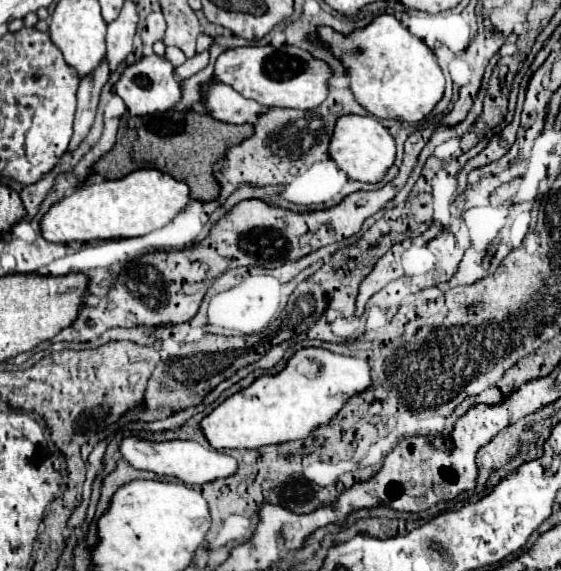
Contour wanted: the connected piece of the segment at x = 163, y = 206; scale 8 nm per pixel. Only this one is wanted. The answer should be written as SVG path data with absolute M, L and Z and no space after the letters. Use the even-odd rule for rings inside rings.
M143 168L121 180L105 180L101 184L85 184L61 202L51 206L43 216L43 238L49 242L89 242L109 238L137 238L169 224L191 202L189 186L173 176Z

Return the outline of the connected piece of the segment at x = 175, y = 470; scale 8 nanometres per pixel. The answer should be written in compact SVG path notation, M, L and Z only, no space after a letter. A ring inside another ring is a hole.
M125 438L119 448L121 456L139 470L149 470L159 476L173 476L185 484L207 484L219 478L229 478L239 470L239 464L233 456L213 450L213 448L203 448L199 442L189 442L189 440L173 440L173 442L149 442L141 438Z

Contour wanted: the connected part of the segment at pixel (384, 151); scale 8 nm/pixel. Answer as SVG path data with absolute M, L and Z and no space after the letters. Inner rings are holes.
M349 114L337 120L337 126L333 130L333 142L329 144L329 156L349 178L377 184L395 164L395 140L377 118Z

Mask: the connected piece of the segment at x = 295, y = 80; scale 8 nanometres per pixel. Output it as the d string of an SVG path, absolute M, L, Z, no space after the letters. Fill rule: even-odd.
M247 46L235 48L217 58L217 80L235 88L241 96L279 108L317 108L329 92L333 72L327 62L313 58L307 50L295 46Z

